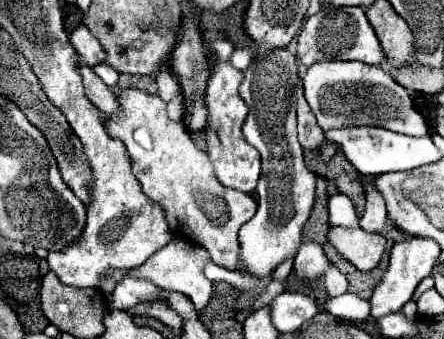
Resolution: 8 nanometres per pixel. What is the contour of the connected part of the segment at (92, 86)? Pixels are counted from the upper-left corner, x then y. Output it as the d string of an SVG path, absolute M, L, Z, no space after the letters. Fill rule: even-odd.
M80 64L80 74L82 74L82 82L84 82L84 92L90 98L90 102L94 106L98 106L98 110L102 110L104 114L114 114L114 110L118 110L118 100L114 96L114 92L92 72L90 66Z

